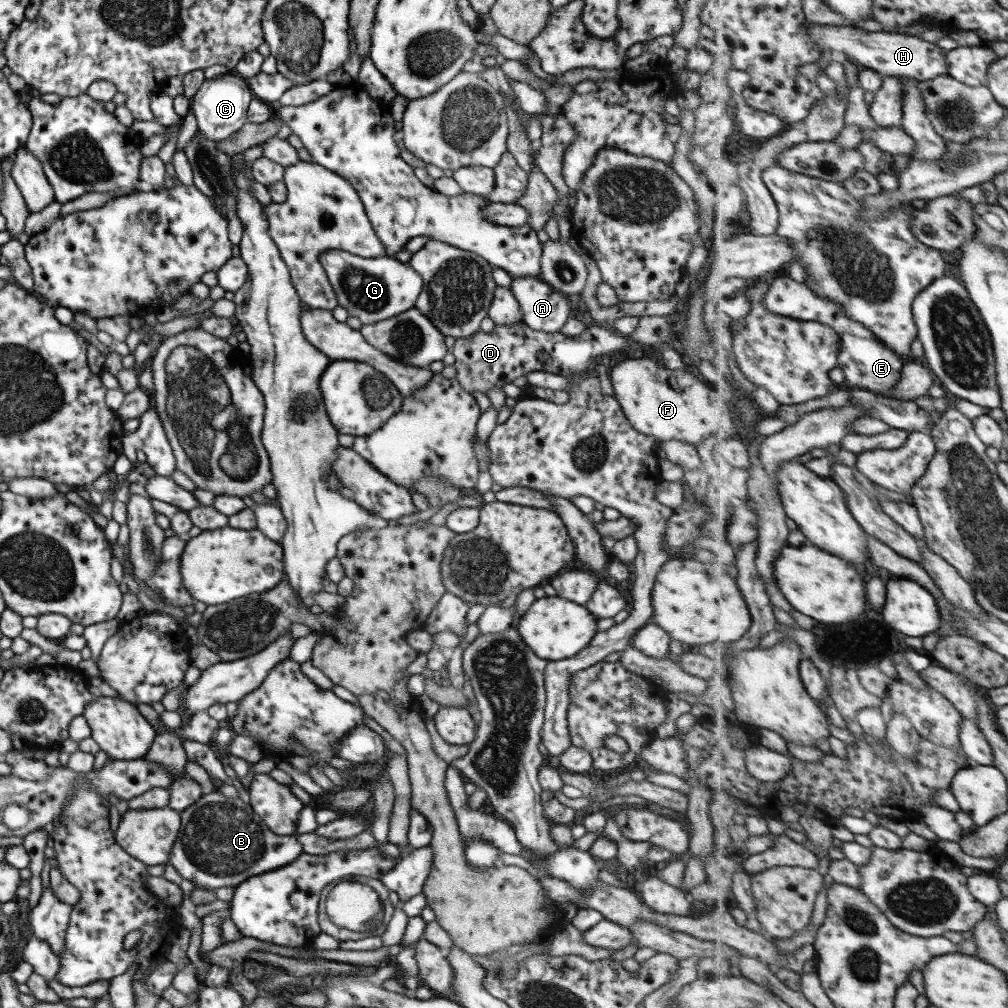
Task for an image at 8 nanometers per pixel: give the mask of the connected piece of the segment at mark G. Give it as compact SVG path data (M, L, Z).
M328 250L323 252L319 261L336 292L338 304L346 308L349 316L361 320L363 325L380 322L415 308L418 295L424 287L424 280L409 263L400 262L390 255L362 258L344 250Z

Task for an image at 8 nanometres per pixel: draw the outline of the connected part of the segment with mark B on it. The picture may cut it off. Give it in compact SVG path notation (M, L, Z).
M218 791L203 794L192 806L182 810L180 816L180 832L172 846L169 863L184 880L188 879L192 884L198 884L206 890L218 890L222 886L235 889L236 886L240 886L240 882L286 866L304 853L302 843L296 839L296 836L272 832L249 804L240 798L228 798Z

